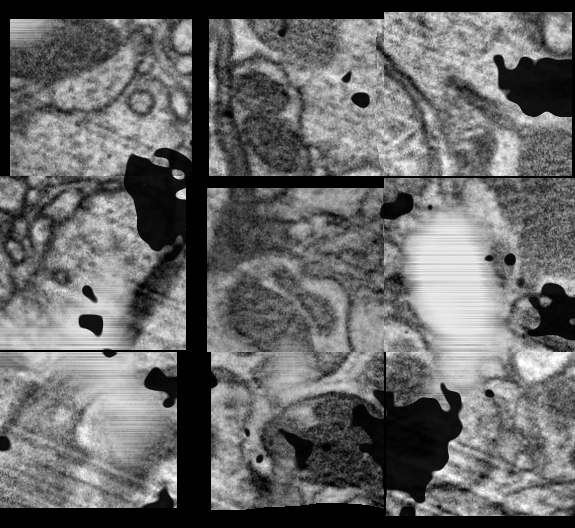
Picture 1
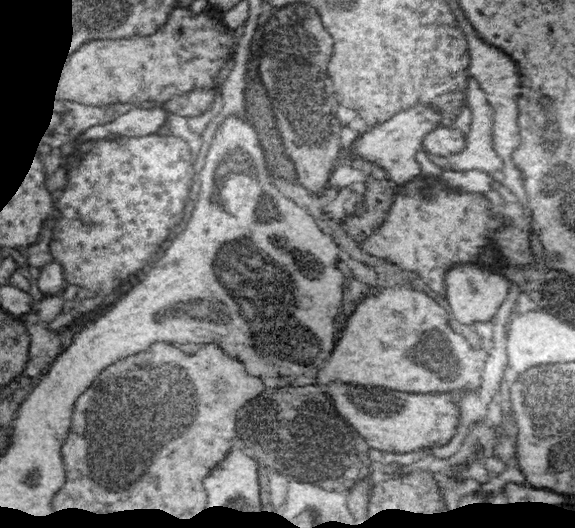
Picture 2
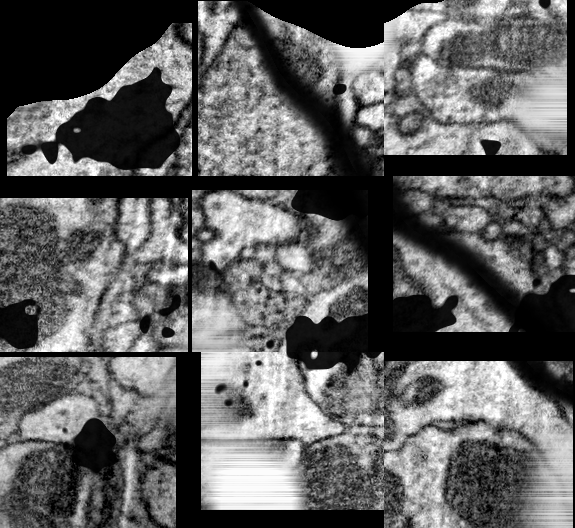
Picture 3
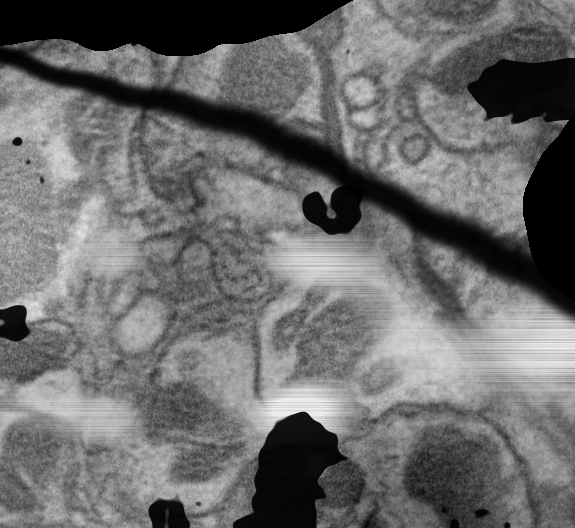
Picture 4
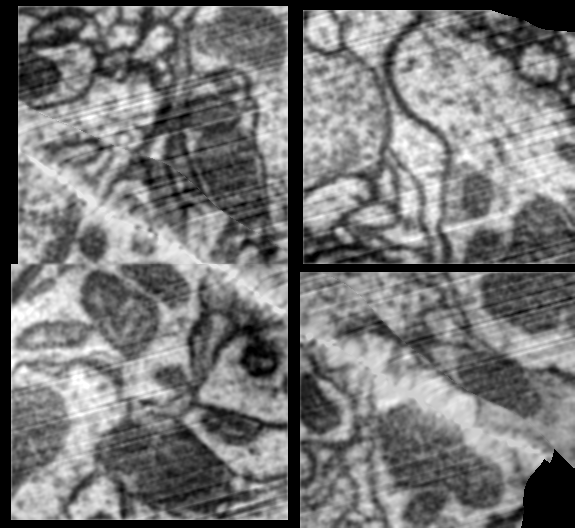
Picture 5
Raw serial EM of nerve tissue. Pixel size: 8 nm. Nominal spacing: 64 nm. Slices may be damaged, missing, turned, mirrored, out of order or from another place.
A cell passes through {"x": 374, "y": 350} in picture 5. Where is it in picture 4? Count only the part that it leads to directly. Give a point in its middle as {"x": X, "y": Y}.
{"x": 148, "y": 319}

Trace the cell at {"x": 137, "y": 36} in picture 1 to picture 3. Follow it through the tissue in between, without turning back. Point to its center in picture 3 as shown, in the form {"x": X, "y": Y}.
{"x": 467, "y": 96}

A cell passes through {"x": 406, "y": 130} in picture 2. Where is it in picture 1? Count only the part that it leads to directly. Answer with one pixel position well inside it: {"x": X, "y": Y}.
{"x": 338, "y": 193}

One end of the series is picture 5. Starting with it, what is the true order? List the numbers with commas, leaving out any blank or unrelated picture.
5, 2, 3, 4, 1

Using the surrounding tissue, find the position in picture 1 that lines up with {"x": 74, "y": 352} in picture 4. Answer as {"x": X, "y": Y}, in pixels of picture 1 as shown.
{"x": 512, "y": 330}

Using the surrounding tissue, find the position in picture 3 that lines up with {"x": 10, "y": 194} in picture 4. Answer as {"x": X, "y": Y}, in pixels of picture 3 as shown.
{"x": 24, "y": 249}

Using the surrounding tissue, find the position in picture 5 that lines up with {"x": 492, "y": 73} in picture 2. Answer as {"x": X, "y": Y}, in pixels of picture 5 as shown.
{"x": 415, "y": 149}

